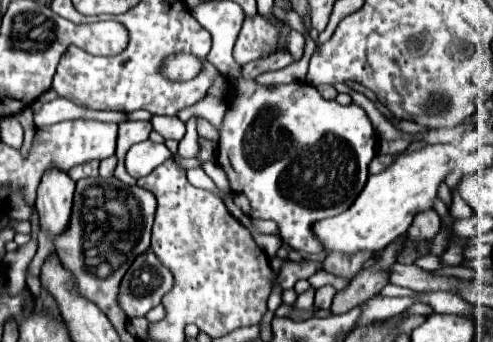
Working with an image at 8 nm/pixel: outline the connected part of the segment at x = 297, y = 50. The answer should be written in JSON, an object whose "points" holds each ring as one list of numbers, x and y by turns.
{"points":[[285,21,284,24,290,28,290,33,287,38,288,50,294,62,297,62,304,54,305,39,301,33,291,28,288,22]]}

